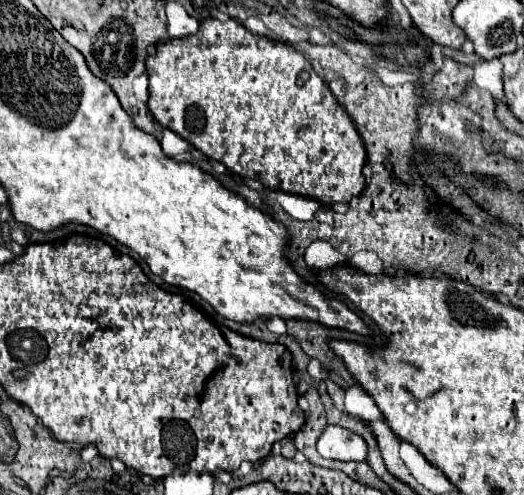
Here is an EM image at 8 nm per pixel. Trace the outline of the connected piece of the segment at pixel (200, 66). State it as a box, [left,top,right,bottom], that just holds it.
[146,18,366,206]

